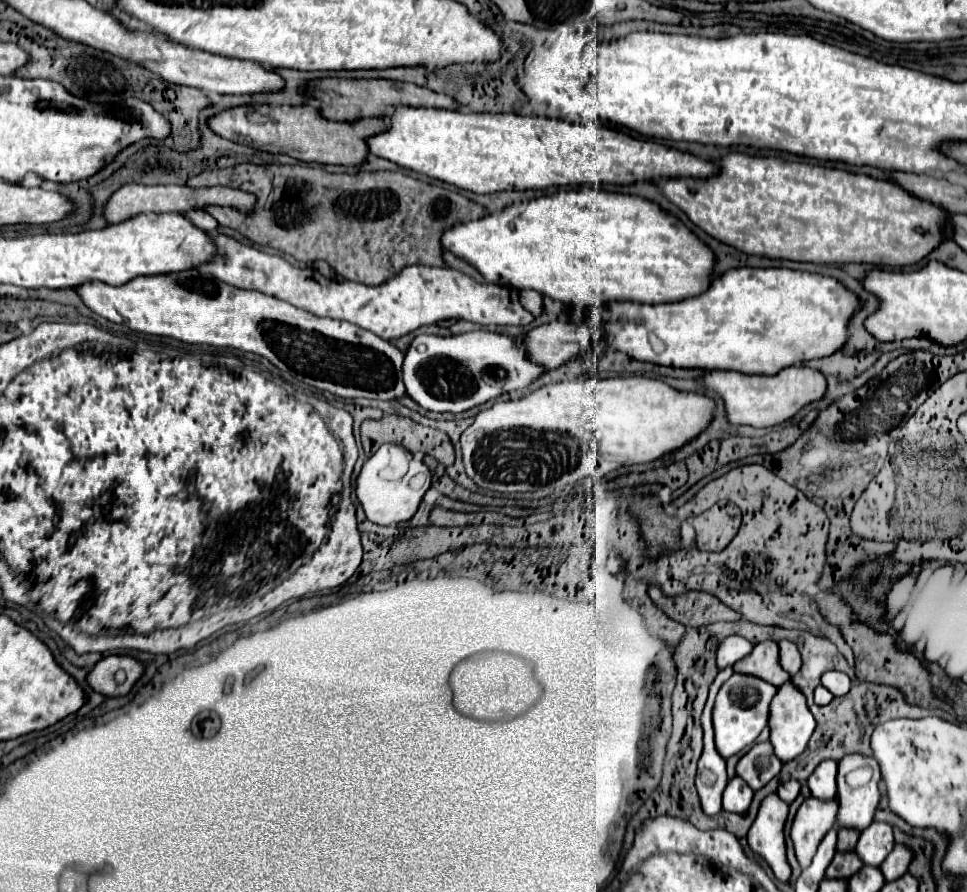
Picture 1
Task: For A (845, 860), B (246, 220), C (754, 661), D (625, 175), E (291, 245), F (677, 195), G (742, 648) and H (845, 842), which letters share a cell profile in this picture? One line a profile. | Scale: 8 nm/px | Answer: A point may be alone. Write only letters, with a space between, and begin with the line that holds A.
A
B E
C
D
F
G
H

